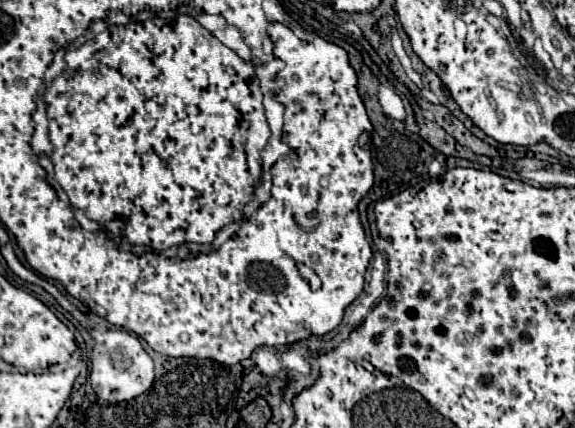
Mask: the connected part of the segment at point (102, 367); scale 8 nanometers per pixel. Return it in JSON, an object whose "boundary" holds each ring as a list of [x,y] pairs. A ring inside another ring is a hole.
{"boundary":[[[108,329],[108,331],[90,331],[96,339],[96,345],[92,349],[92,371],[90,371],[90,383],[98,397],[118,403],[118,401],[130,401],[144,391],[152,387],[154,381],[154,361],[140,345],[138,337],[122,331],[122,329]]]}

